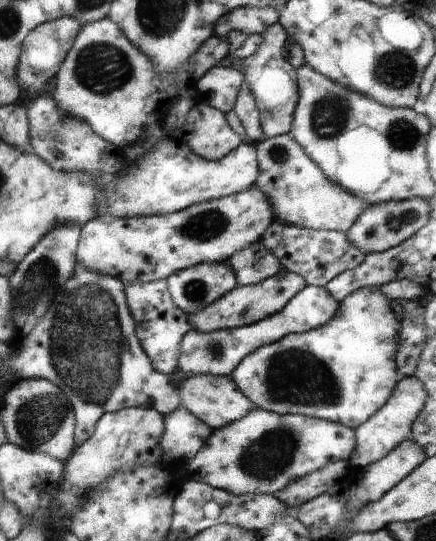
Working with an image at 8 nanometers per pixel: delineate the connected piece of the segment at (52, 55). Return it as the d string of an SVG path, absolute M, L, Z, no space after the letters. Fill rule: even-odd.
M63 16L58 19L42 23L40 27L33 28L26 35L20 62L18 62L18 84L26 96L38 96L50 78L61 70L66 55L72 50L78 32L81 31L80 22L72 16Z

